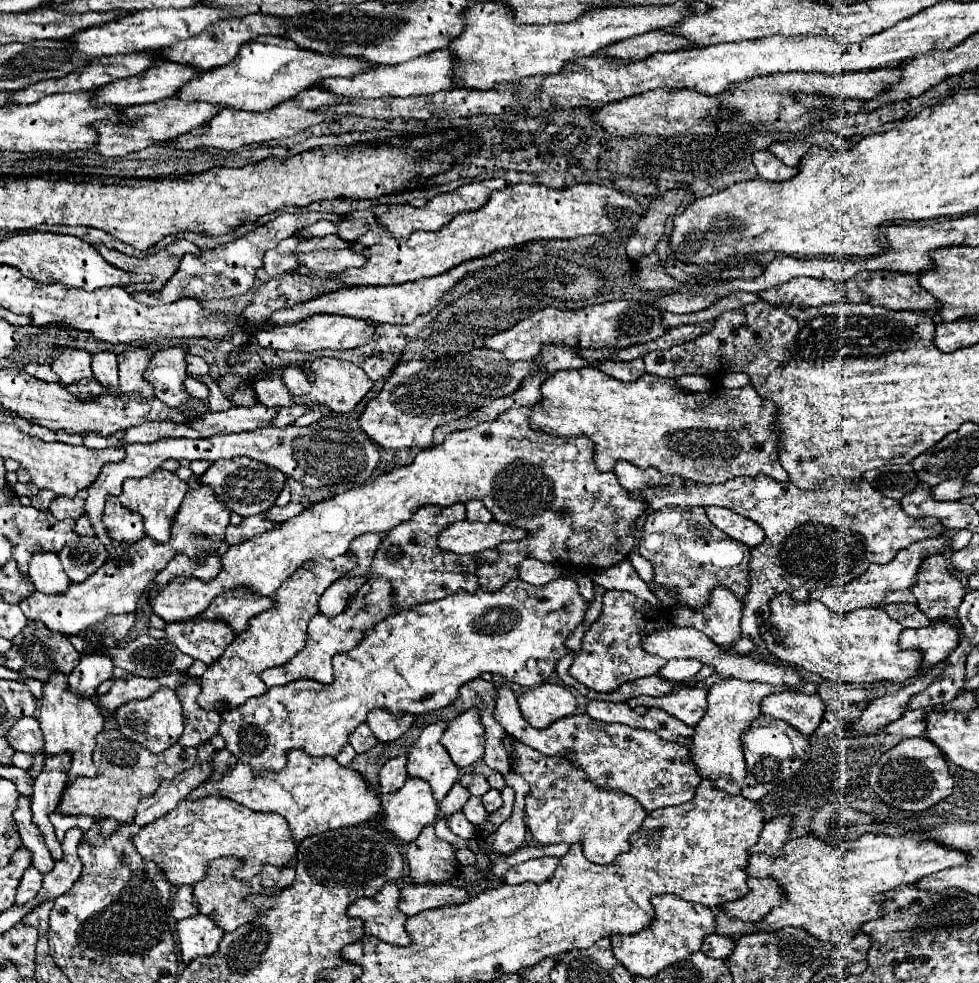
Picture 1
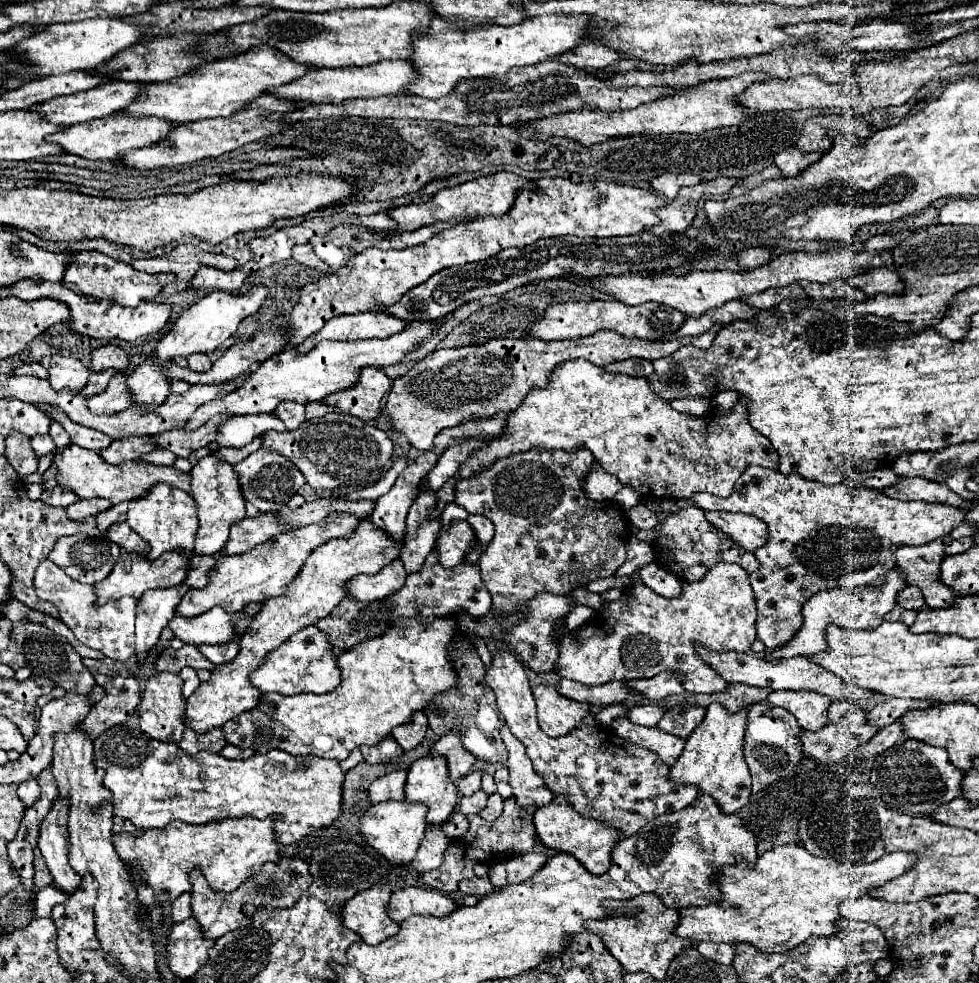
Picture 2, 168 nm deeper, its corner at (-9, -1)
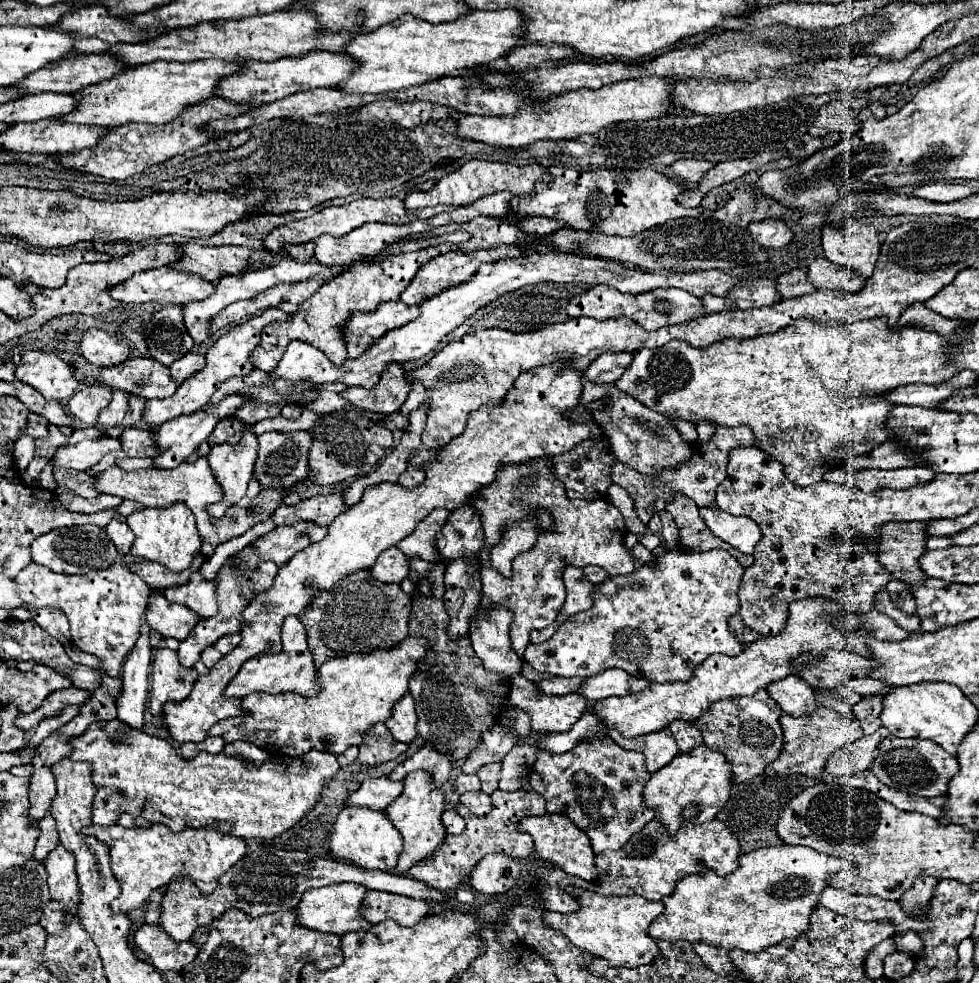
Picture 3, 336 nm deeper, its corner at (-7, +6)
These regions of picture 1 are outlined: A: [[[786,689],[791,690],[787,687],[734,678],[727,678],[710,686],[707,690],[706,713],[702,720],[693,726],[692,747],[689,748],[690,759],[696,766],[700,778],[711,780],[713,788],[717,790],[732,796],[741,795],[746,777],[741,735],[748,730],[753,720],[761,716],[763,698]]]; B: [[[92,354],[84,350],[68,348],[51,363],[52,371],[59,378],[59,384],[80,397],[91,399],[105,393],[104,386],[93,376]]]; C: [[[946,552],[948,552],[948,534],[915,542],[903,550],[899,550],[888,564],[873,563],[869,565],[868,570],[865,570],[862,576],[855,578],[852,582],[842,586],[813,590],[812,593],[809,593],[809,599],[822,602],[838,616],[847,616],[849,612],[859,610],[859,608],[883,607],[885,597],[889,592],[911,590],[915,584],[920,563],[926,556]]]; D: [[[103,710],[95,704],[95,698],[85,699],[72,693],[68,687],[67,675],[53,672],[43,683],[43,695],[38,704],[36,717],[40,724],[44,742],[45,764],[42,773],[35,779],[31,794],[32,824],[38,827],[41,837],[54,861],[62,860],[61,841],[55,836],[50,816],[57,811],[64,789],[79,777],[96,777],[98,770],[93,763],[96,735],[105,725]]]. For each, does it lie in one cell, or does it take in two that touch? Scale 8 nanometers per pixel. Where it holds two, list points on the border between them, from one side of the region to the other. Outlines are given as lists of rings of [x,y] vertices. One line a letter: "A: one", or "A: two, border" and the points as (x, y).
A: one
B: two, border (93, 378), (83, 378), (66, 386)
C: one
D: two, border (45, 755), (65, 753), (68, 756), (70, 765), (66, 773), (67, 784)

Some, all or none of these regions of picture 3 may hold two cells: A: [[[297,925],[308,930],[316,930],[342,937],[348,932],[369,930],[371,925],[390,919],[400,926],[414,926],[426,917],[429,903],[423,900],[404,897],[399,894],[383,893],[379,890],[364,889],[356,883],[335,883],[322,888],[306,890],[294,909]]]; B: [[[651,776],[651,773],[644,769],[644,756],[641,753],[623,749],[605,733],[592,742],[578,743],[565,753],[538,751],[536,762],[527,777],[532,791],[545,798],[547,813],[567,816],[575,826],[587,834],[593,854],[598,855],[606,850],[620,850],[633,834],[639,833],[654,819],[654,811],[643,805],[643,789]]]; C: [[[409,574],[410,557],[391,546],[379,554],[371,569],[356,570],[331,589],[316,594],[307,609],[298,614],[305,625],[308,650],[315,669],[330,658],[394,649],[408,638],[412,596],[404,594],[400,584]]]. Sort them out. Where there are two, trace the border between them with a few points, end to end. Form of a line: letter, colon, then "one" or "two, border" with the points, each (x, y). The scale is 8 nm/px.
A: two, border (367, 890), (360, 902), (358, 911), (366, 921), (372, 924)
B: one
C: two, border (370, 569), (371, 575), (381, 582), (399, 584)

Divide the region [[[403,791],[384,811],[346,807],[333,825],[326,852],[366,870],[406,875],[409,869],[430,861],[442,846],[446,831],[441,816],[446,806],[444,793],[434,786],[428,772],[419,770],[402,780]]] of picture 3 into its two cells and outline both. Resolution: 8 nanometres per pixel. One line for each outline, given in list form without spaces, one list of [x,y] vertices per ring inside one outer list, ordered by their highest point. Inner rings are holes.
[[[419,770],[409,773],[402,780],[402,783],[401,795],[389,804],[384,812],[388,821],[403,838],[403,850],[400,851],[399,858],[396,859],[394,874],[406,875],[414,865],[423,861],[430,861],[438,848],[442,846],[446,831],[443,823],[441,823],[441,816],[446,802],[444,801],[444,793],[439,787],[434,786],[428,772]]]
[[[346,807],[339,812],[326,847],[326,852],[337,859],[366,870],[383,872],[394,872],[396,859],[399,858],[401,850],[403,850],[403,838],[388,821],[385,812],[359,807]]]

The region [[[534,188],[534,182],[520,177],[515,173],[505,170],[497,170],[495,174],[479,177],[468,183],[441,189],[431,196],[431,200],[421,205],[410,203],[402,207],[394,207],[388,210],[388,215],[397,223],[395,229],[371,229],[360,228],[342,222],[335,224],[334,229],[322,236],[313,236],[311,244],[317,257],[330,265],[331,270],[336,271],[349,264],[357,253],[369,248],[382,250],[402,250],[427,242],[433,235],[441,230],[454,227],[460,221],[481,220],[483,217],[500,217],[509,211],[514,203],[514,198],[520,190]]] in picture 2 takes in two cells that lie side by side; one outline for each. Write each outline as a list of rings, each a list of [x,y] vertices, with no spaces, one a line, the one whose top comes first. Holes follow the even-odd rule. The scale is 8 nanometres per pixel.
[[[497,170],[495,174],[479,177],[471,180],[468,183],[457,185],[456,187],[449,187],[441,189],[441,191],[431,196],[431,200],[421,205],[410,203],[402,205],[402,207],[394,207],[388,210],[388,215],[397,223],[395,229],[371,229],[367,230],[382,235],[401,235],[403,233],[410,233],[421,229],[421,227],[428,227],[436,224],[446,224],[449,221],[473,221],[481,220],[483,217],[500,217],[505,212],[509,211],[510,206],[514,203],[514,198],[520,190],[530,190],[534,188],[534,182],[520,177],[515,173],[508,173],[505,170]]]
[[[456,220],[449,221],[446,224],[421,227],[421,229],[416,229],[416,231],[403,233],[401,235],[382,235],[371,232],[366,228],[354,227],[353,225],[342,222],[343,225],[339,225],[339,223],[335,224],[334,229],[330,230],[326,234],[322,234],[322,236],[313,236],[310,245],[312,245],[313,249],[316,251],[317,257],[322,259],[322,261],[326,264],[329,264],[331,270],[336,271],[348,265],[349,260],[352,260],[354,256],[357,256],[357,253],[361,253],[361,251],[365,249],[377,248],[382,250],[402,250],[415,245],[421,245],[421,243],[427,242],[427,240],[433,237],[436,233],[439,233],[441,230],[454,227],[454,225],[459,222],[460,220]]]

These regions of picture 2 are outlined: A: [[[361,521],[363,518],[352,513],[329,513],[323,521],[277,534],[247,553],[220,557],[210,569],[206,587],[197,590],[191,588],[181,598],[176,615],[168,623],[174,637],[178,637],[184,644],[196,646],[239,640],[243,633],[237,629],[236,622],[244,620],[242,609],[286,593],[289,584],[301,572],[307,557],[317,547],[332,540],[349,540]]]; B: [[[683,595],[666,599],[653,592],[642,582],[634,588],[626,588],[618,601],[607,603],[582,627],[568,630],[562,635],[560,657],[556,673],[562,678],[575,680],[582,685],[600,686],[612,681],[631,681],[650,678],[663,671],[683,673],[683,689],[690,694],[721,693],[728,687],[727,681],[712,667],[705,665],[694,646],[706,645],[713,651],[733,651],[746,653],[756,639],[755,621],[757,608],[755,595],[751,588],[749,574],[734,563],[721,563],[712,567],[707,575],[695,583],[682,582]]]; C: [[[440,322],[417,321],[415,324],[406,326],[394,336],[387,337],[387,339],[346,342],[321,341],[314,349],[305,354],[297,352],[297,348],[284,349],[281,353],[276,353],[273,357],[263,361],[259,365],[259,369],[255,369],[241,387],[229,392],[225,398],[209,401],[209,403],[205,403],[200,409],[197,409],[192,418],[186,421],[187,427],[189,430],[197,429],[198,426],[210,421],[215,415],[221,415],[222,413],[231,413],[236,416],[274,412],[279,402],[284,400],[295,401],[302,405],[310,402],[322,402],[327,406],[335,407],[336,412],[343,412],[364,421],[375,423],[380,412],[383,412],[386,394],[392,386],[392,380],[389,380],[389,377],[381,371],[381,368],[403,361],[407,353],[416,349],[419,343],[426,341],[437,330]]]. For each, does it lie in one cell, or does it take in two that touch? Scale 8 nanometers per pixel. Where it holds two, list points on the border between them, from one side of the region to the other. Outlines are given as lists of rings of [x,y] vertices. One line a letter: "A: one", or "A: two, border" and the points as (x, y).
A: two, border (241, 612), (229, 612), (222, 606), (216, 605), (192, 616), (176, 613)
B: one
C: two, border (380, 368), (364, 367), (350, 387), (337, 390), (322, 401)

